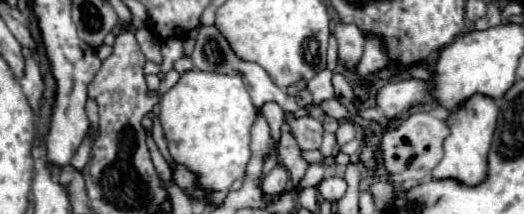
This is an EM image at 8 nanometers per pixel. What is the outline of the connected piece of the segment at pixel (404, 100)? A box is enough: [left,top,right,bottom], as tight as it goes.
[377,79,429,119]

